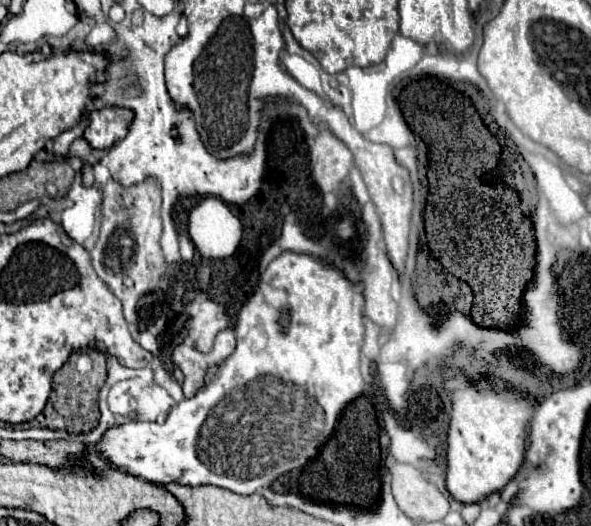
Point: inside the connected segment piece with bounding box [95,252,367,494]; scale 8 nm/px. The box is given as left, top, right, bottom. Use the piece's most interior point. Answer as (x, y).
(269, 408)

